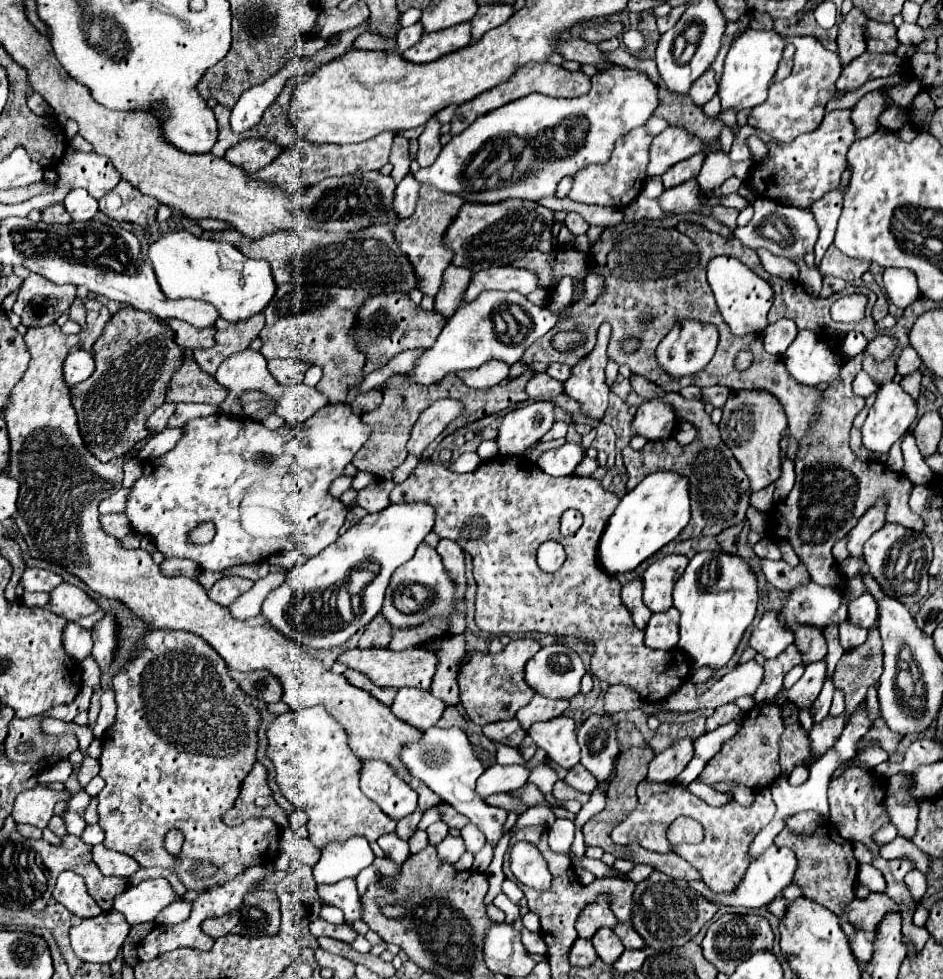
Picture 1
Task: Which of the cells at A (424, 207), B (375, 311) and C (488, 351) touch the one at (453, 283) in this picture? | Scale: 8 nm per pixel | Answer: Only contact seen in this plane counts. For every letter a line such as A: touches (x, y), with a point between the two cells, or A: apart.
A: touches (441, 279)
B: touches (440, 314)
C: touches (455, 311)

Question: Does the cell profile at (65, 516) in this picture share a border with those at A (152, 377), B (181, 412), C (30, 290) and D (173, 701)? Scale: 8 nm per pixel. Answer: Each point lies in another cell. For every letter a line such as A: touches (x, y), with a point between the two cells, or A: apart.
A: touches (85, 444)
B: apart
C: touches (42, 326)
D: touches (199, 637)

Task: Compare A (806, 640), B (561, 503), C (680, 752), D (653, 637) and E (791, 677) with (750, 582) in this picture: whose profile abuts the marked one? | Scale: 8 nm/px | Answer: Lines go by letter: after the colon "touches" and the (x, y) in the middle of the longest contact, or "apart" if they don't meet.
A: apart
B: touches (686, 654)
C: apart
D: touches (678, 623)
E: apart

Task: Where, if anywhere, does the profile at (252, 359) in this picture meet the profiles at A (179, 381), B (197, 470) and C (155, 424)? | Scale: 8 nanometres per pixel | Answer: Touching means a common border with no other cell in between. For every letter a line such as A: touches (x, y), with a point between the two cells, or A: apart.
A: touches (224, 388)
B: touches (230, 415)
C: apart

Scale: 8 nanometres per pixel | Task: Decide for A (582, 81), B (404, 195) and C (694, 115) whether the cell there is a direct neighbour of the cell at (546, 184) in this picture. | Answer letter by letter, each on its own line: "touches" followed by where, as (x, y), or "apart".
A: touches (522, 97)
B: touches (417, 179)
C: touches (657, 99)

